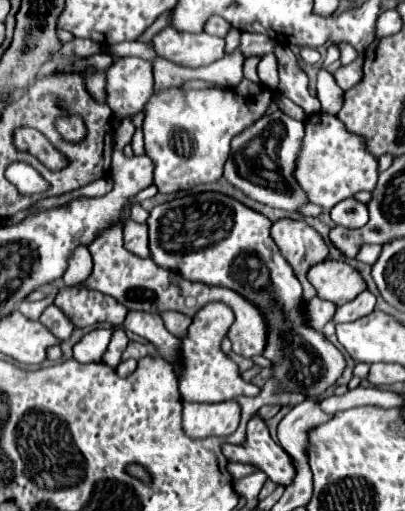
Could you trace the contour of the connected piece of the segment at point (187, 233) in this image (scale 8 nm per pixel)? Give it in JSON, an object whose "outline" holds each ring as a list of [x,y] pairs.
{"outline":[[[202,192],[156,206],[150,212],[148,226],[150,226],[150,254],[158,266],[166,270],[176,270],[190,282],[230,288],[260,308],[260,312],[266,318],[266,330],[268,330],[266,352],[262,352],[262,356],[272,362],[272,378],[278,380],[280,388],[288,392],[302,392],[306,396],[316,396],[318,392],[324,392],[328,386],[332,388],[336,384],[336,380],[342,376],[346,368],[346,360],[322,332],[314,332],[314,328],[310,328],[306,320],[302,320],[302,300],[304,300],[302,286],[296,280],[290,264],[282,258],[280,250],[270,238],[272,222],[264,214],[258,214],[224,194]]]}

